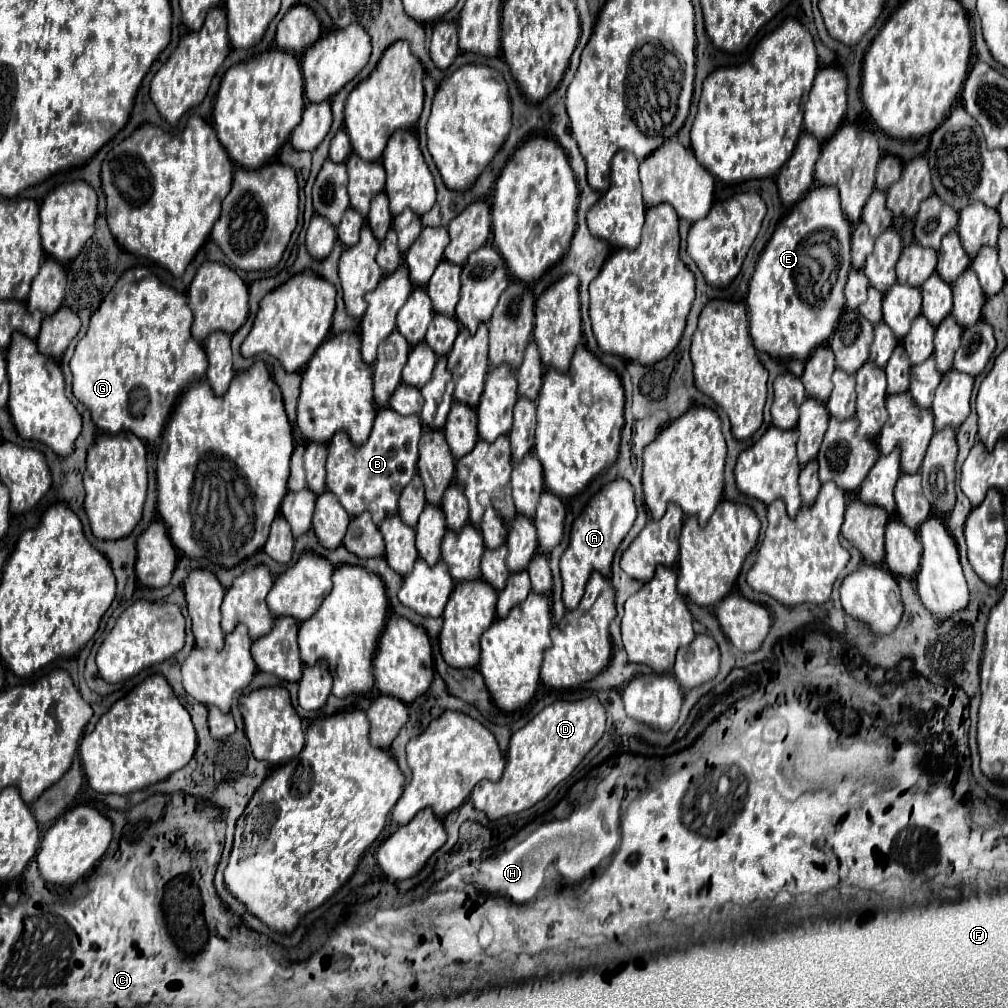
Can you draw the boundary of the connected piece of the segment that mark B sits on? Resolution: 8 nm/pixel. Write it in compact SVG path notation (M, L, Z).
M388 408L378 410L372 434L364 446L352 446L348 434L336 432L334 438L328 442L328 490L336 494L350 516L360 516L364 510L368 510L372 514L372 520L380 524L384 518L398 512L400 492L416 474L420 436L422 422L418 416L400 418L400 414Z

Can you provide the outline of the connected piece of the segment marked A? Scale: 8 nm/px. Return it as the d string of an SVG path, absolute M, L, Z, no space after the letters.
M614 480L606 484L584 508L584 512L574 520L572 532L570 532L570 544L564 550L560 558L560 572L562 572L562 600L568 610L574 610L580 604L580 598L584 594L584 586L594 572L600 572L604 578L610 576L610 564L614 558L614 552L618 550L624 536L630 532L632 524L636 520L636 506L634 506L634 490L628 480Z

